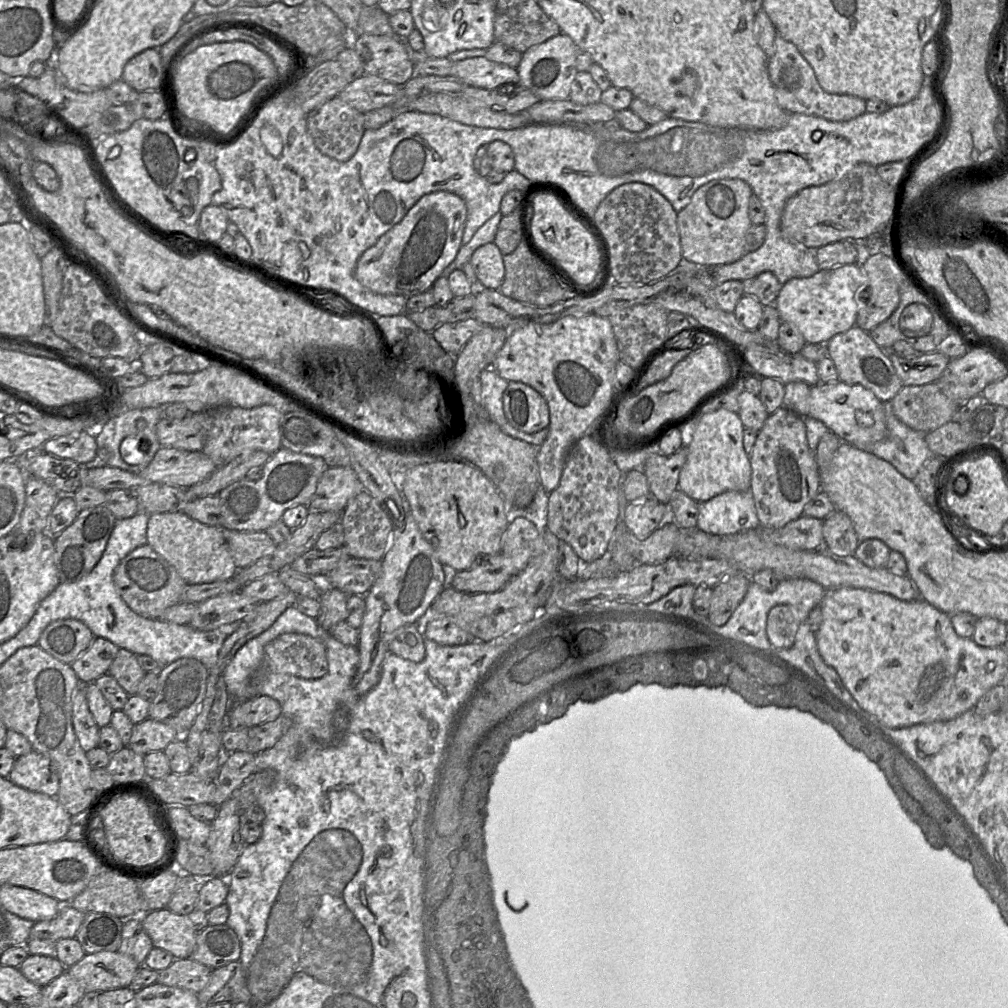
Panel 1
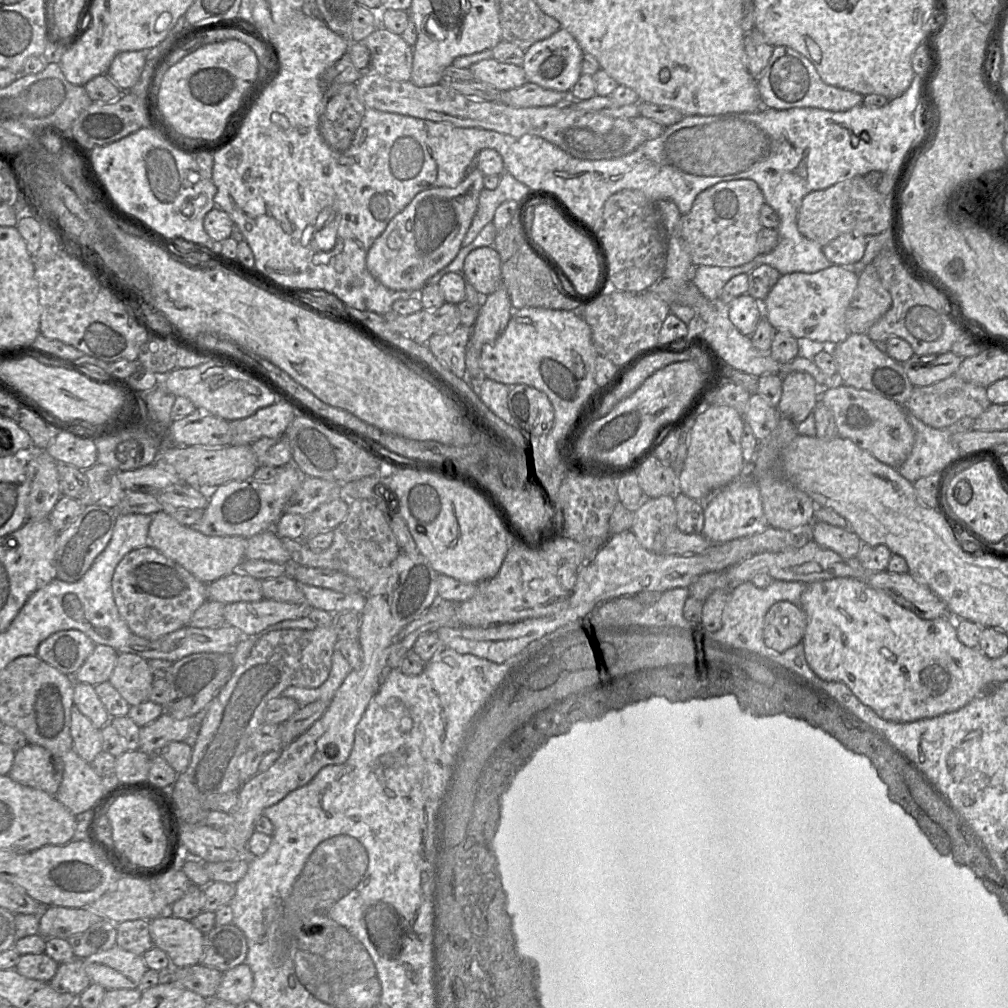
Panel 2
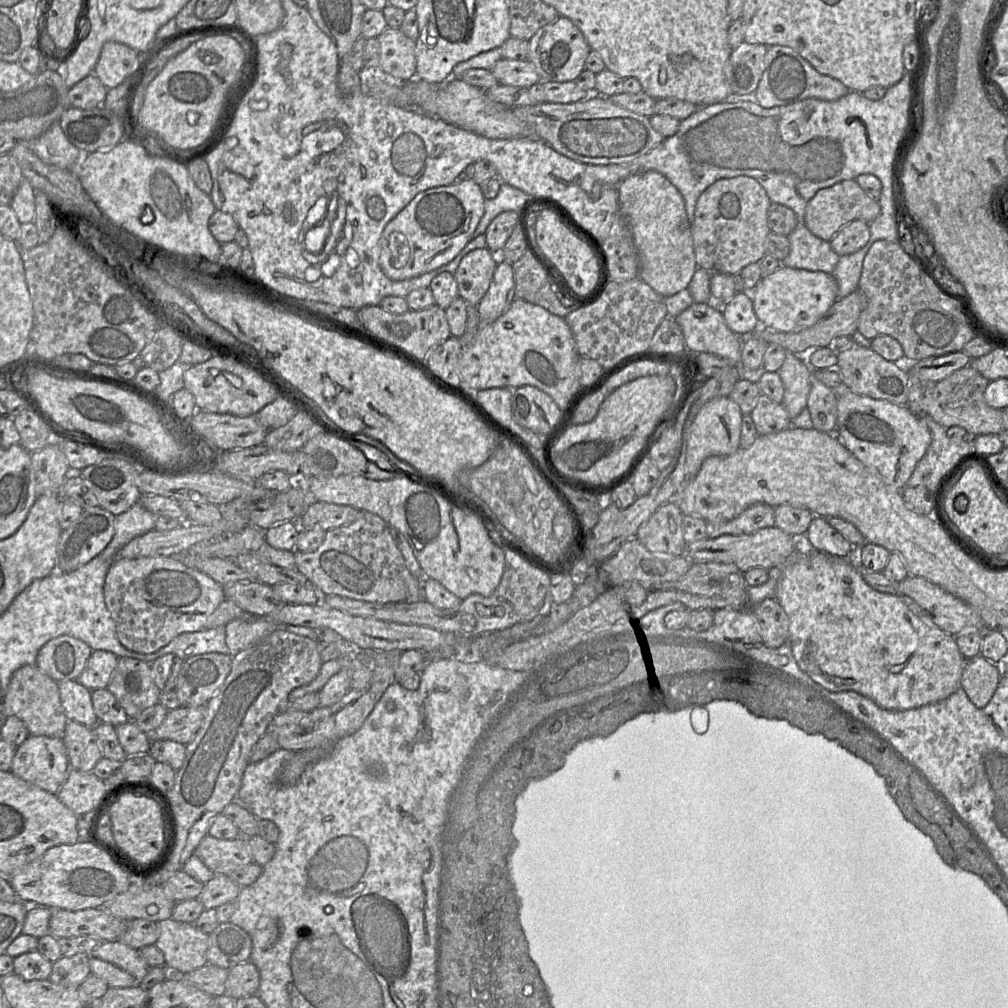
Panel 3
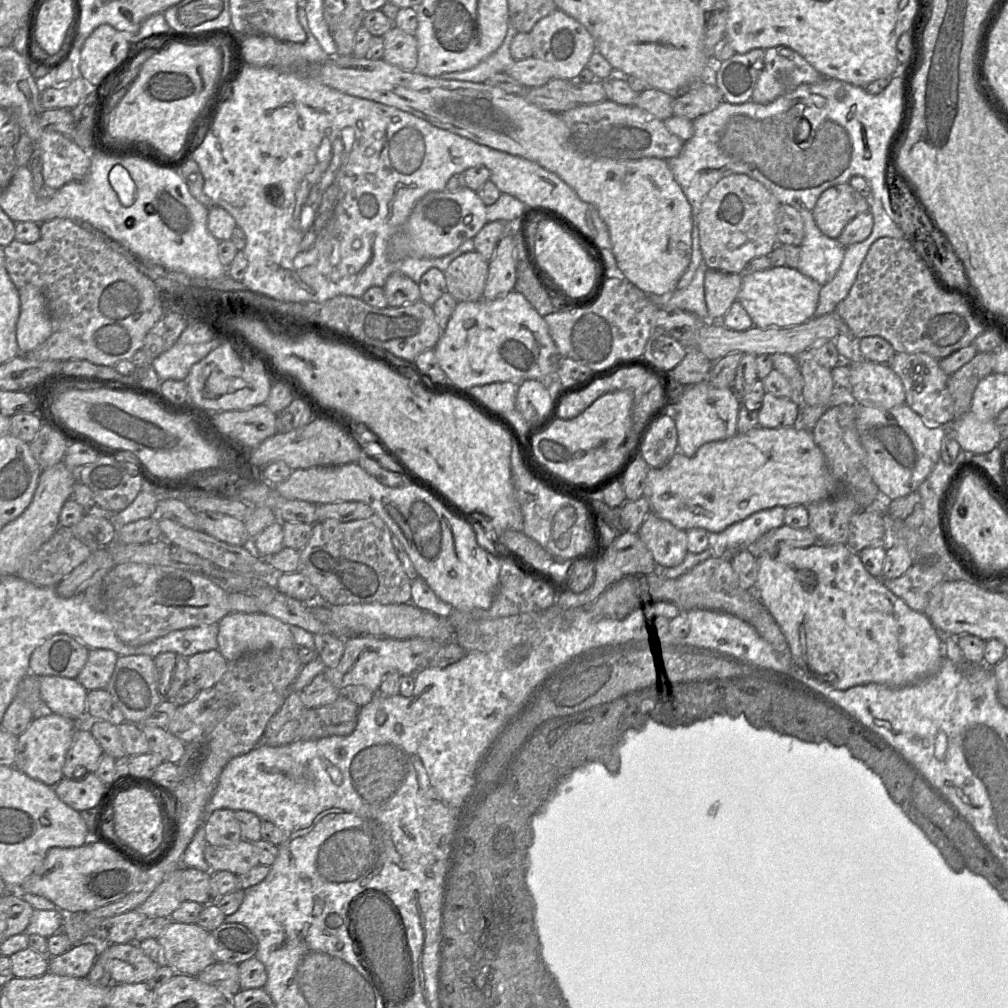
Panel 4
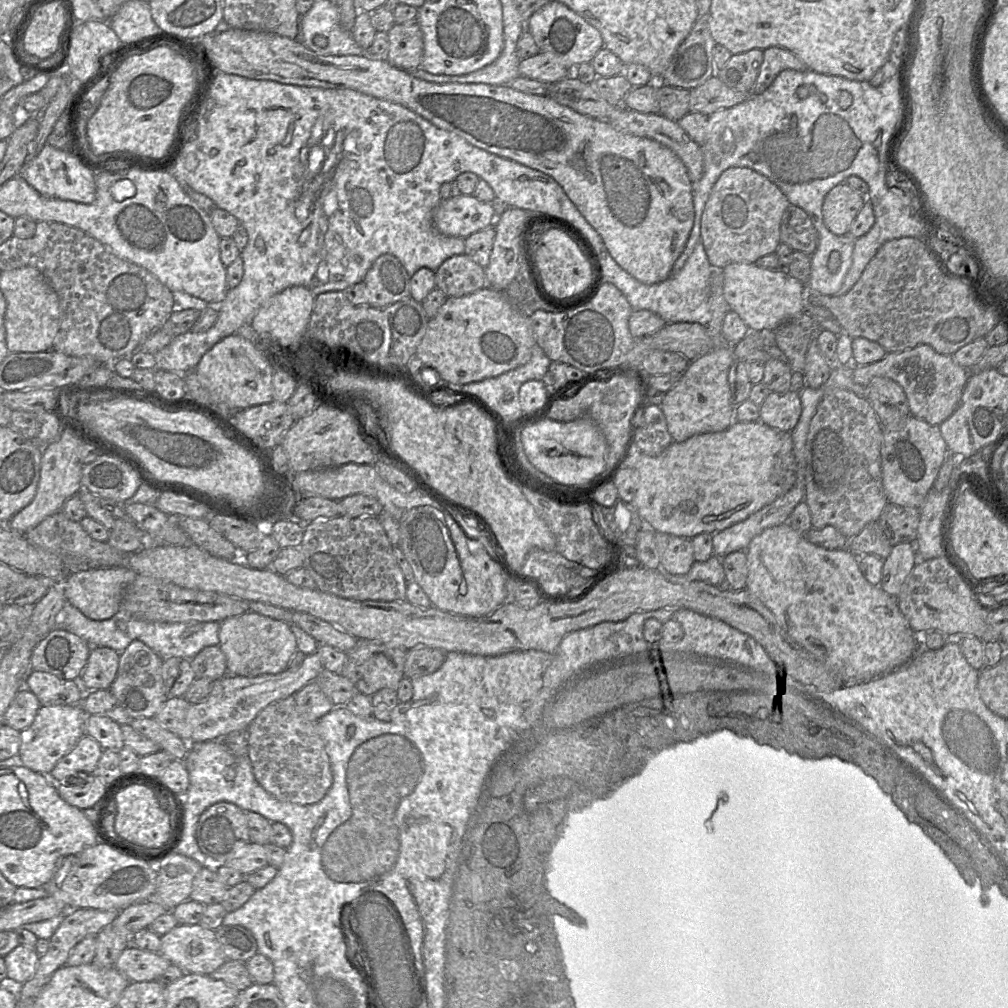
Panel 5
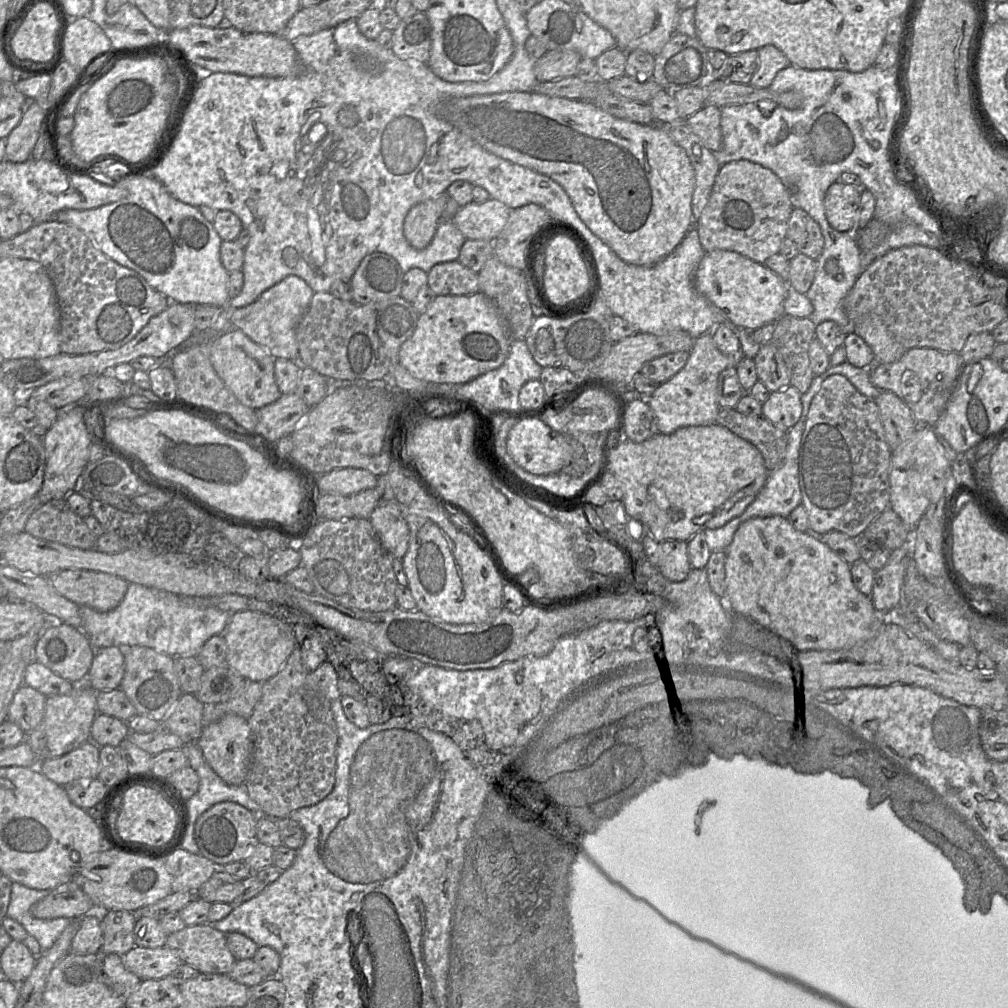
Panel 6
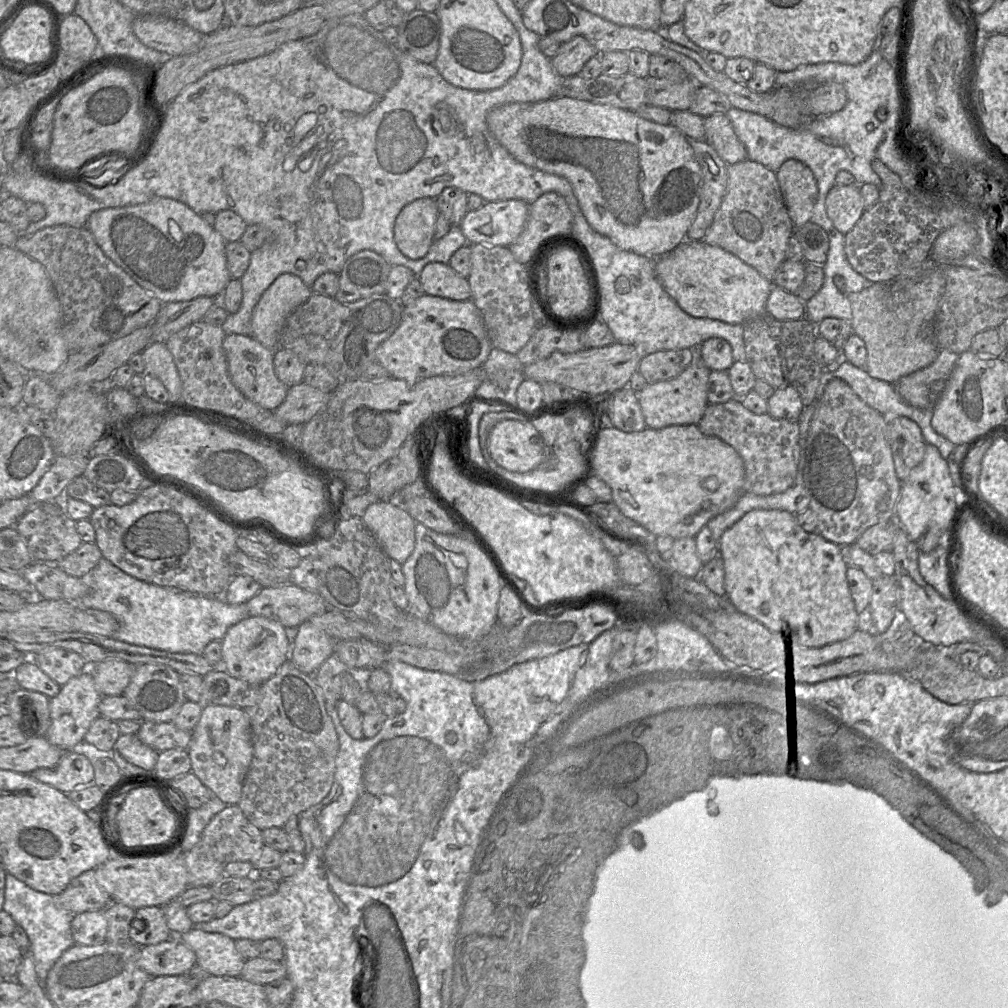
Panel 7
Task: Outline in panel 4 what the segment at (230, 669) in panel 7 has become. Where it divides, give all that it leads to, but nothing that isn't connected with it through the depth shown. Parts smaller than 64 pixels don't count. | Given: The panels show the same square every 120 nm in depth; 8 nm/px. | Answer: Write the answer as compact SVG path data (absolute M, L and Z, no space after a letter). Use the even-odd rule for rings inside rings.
M231 612L218 622L218 650L228 663L234 662L242 655L267 648L297 647L287 624L263 613Z

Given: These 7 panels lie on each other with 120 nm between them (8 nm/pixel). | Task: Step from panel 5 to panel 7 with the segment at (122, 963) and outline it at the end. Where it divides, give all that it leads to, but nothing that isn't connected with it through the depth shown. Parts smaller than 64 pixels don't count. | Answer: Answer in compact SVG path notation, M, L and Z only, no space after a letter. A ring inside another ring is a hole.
M178 937L140 949L138 967L151 977L183 975L194 965L195 953Z

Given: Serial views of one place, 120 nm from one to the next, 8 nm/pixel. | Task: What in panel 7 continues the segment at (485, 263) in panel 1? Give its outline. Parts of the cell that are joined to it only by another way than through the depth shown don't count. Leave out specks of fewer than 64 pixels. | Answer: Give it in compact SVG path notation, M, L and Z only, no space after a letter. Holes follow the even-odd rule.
M430 262L417 278L427 295L455 301L471 299L467 278L460 276L448 264Z

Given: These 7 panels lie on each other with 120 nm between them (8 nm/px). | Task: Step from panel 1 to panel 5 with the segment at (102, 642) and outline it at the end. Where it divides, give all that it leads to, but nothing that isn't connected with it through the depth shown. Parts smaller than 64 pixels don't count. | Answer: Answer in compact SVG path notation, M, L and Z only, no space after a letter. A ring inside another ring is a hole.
M92 647L79 683L85 692L109 689L119 664L119 653L108 647Z

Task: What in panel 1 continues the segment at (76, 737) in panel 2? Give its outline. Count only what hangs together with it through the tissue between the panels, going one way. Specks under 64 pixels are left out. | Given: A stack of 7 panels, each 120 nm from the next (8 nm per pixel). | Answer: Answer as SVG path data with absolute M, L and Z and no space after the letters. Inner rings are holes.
M79 686L73 694L72 723L84 752L98 747L100 727L88 708L84 686Z

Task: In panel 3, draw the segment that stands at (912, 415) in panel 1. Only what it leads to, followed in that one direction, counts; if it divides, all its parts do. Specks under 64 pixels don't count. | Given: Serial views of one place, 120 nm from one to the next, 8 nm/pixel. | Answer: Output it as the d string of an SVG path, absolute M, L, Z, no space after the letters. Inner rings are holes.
M968 365L934 385L927 385L921 399L921 409L924 414L944 428L959 426L964 428L971 437L981 434L1007 436L1003 427L1002 411L990 407L985 402L984 391L988 383L986 378Z

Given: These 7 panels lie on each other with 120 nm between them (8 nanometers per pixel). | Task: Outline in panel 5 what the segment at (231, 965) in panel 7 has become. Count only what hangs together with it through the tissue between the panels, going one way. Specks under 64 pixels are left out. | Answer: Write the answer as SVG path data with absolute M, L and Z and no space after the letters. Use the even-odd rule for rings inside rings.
M178 924L161 936L160 953L184 973L211 975L227 959L215 930Z

